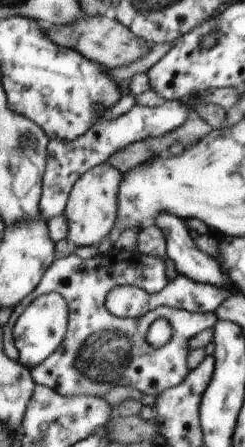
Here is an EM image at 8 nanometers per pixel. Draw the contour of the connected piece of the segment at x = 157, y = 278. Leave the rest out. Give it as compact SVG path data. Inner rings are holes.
M111 251L97 254L88 260L79 259L74 253L62 258L54 259L47 272L40 279L39 286L27 295L22 306L28 306L32 299L49 292L57 292L67 304L67 327L60 346L46 357L42 363L31 369L31 379L35 384L50 388L60 396L87 396L104 398L111 388L118 384L137 389L143 395L158 396L165 390L177 387L189 375L186 359L189 352L189 343L192 338L203 331L211 329L218 321L213 313L193 313L176 310L167 306L159 306L149 313L136 318L116 318L104 308L103 299L110 289L115 286L135 286L145 293L154 294L161 291L168 282L166 278L165 257L144 256L135 251ZM156 319L166 319L171 326L173 337L164 347L152 348L146 334Z

